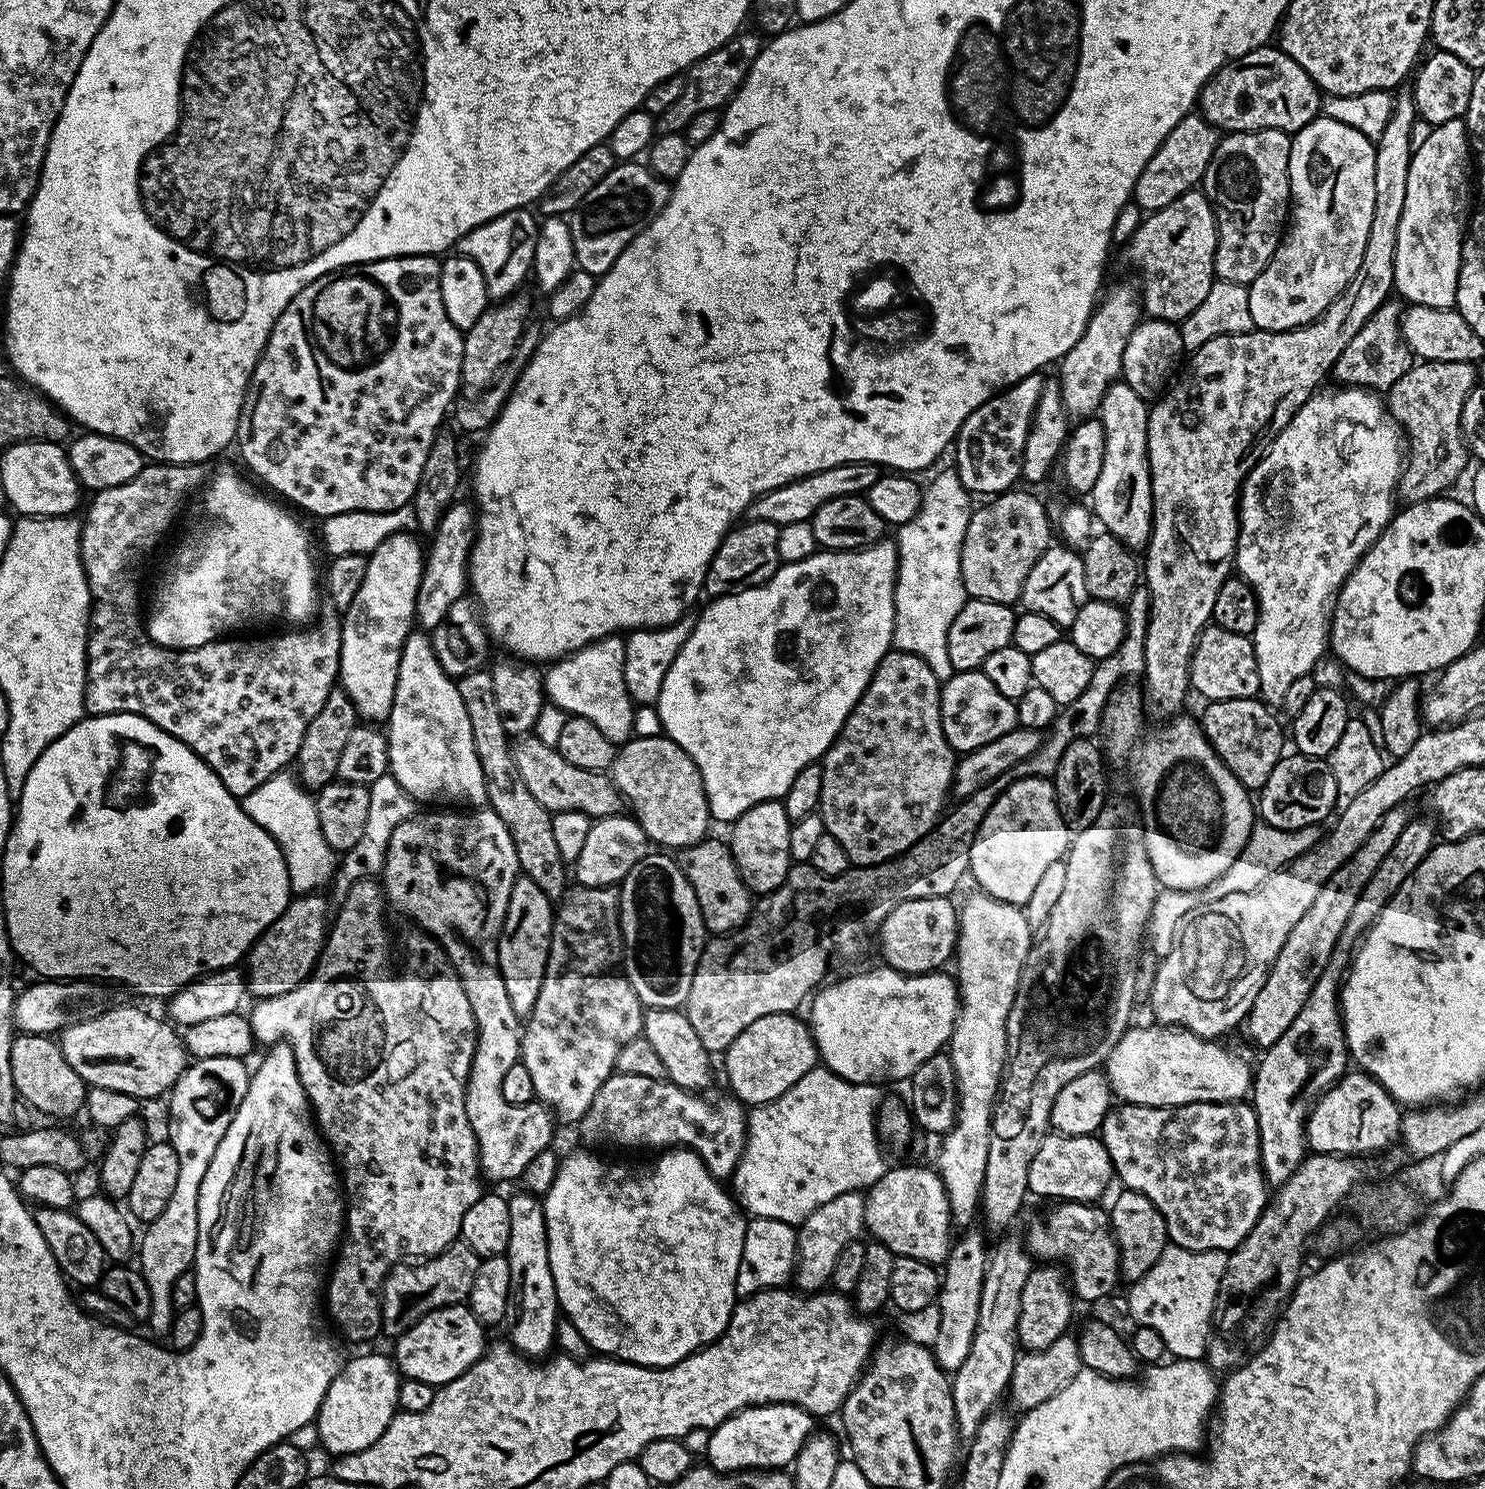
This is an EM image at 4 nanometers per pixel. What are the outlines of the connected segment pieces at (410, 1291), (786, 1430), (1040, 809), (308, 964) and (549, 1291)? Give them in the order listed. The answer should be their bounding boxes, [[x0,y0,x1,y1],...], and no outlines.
[[380,1242,481,1338],[707,1404,814,1472],[968,776,1070,906],[246,894,330,997],[506,1190,558,1358]]

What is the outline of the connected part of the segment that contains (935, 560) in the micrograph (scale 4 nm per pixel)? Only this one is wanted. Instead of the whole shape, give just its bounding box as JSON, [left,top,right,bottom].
[892,466,974,682]

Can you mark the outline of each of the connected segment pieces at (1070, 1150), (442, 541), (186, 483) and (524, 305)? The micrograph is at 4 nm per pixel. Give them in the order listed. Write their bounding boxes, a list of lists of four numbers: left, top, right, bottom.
[[1028,1134,1114,1204],[415,502,477,630],[80,462,342,798],[460,294,532,393]]

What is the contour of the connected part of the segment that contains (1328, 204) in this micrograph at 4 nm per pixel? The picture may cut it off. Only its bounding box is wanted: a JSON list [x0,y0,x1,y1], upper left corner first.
[1247,115,1376,332]

